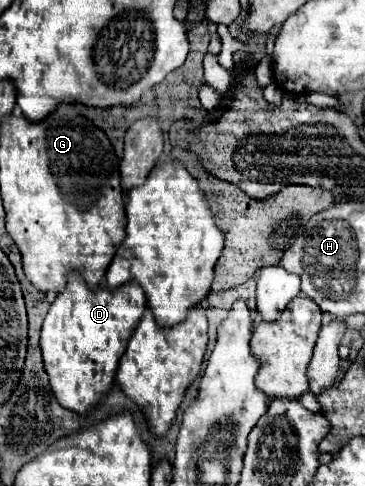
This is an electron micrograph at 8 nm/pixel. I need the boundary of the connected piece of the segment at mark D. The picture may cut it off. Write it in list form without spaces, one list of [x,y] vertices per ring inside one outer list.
[[[78,271],[68,273],[68,283],[52,301],[40,335],[44,367],[60,405],[76,413],[86,413],[104,397],[112,385],[126,339],[140,321],[144,307],[146,295],[136,281],[128,281],[116,289],[90,289]]]

